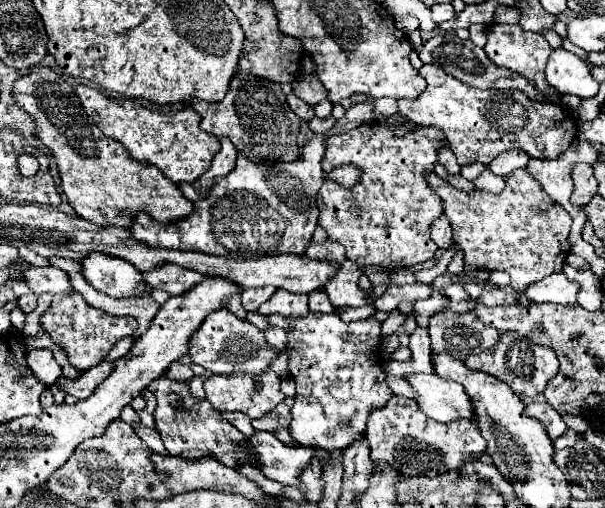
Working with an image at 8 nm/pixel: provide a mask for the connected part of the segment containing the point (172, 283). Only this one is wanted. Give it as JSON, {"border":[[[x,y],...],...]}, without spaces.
{"border":[[[161,265],[153,271],[143,273],[143,277],[147,277],[147,283],[151,287],[163,289],[169,295],[183,295],[203,281],[203,277],[199,277],[199,273],[193,269],[183,269],[179,265]]]}

